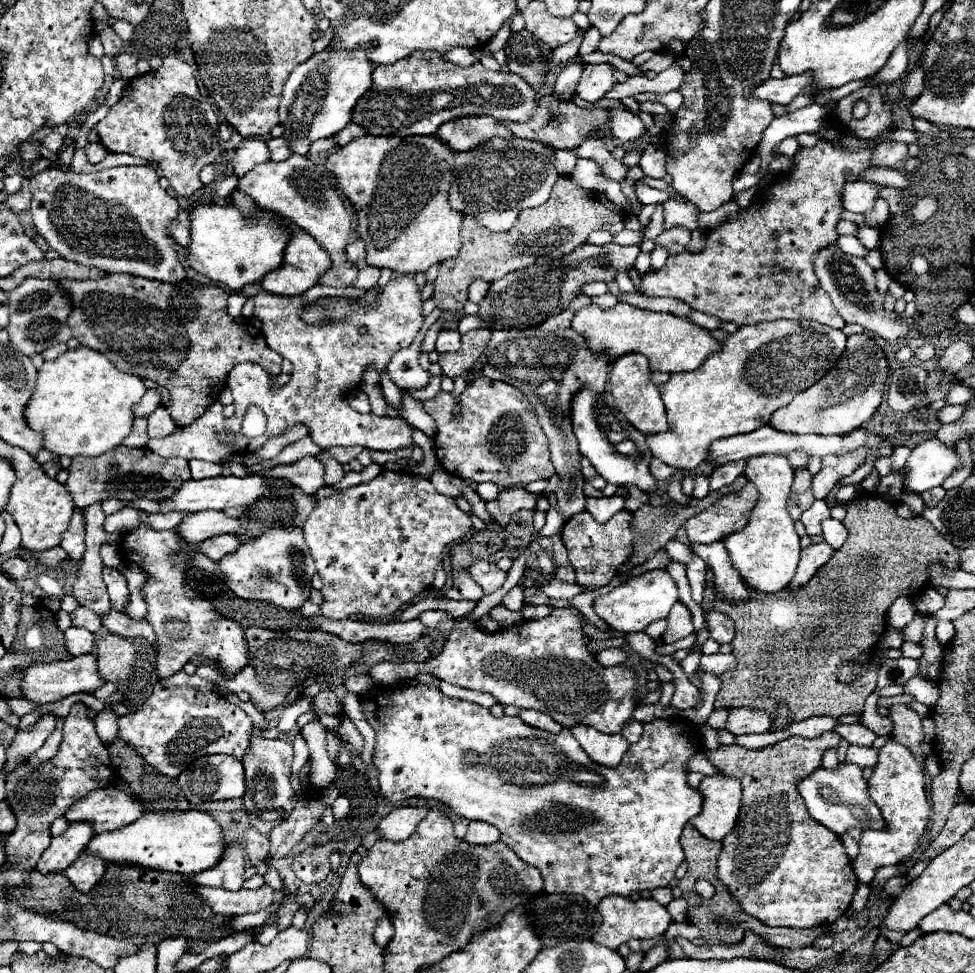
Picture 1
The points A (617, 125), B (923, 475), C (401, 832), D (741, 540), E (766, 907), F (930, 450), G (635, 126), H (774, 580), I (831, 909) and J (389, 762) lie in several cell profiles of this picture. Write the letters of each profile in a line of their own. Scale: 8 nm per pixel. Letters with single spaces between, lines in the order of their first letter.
A G
B F
C
D H
E I
J

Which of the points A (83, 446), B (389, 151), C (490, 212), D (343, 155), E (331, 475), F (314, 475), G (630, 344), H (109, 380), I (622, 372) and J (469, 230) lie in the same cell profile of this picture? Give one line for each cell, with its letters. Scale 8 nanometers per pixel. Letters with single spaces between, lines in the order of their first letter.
A H
B D
C
E
F
G
I
J

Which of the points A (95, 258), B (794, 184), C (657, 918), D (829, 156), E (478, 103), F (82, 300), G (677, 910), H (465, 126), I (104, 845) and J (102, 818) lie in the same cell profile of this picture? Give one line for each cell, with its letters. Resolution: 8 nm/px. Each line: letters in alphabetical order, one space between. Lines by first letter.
A
B D
C
E
F
G
H
I
J

